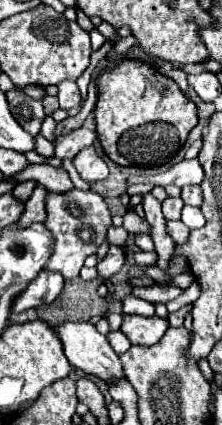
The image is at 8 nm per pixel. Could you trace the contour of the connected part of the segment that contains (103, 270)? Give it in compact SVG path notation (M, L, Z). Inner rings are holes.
M110 247L108 255L106 255L104 259L100 259L100 261L98 261L98 265L96 265L98 275L100 275L104 281L108 281L114 273L118 273L118 271L120 271L122 263L124 263L122 249L120 249L120 247Z

